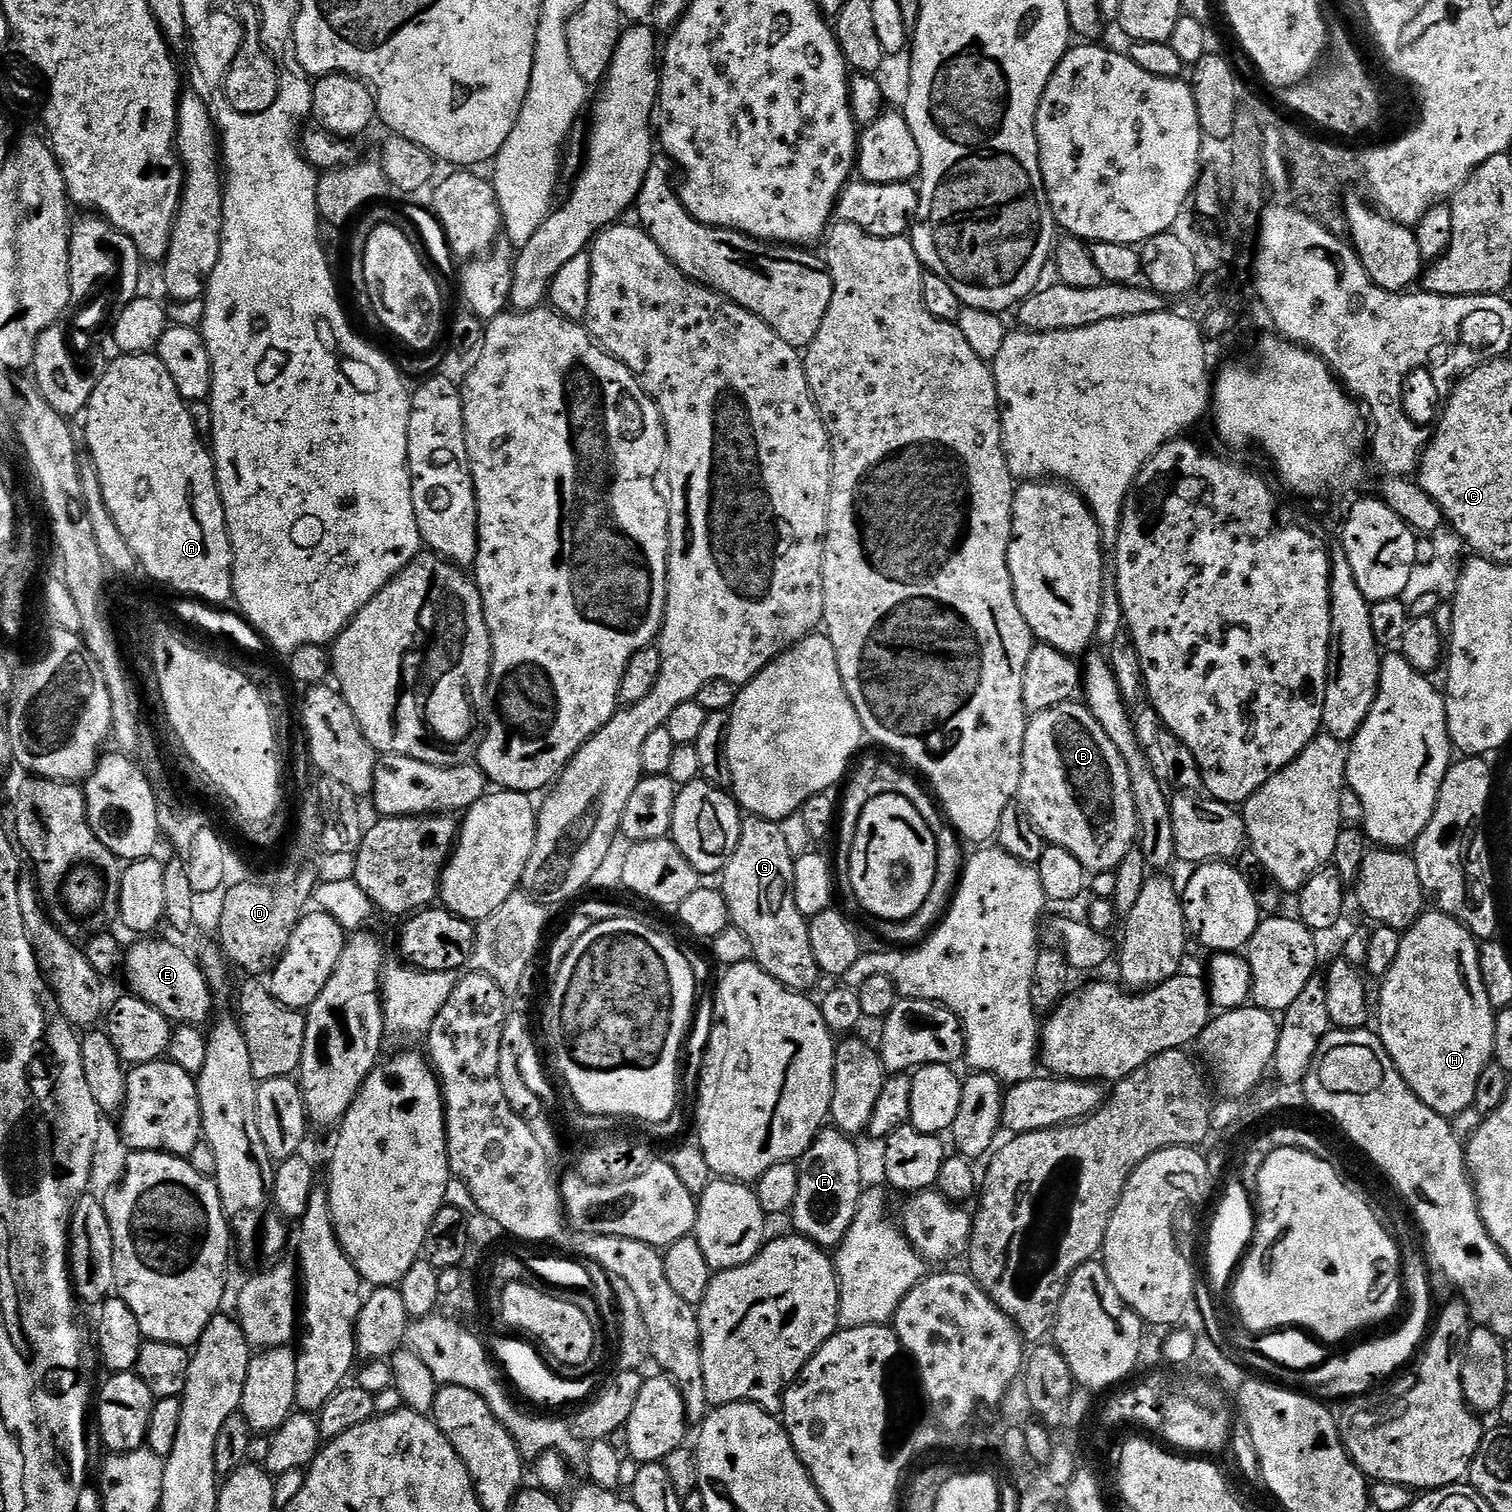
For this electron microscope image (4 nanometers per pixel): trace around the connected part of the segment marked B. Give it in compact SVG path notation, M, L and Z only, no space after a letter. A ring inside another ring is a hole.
M1080 702L1059 704L1028 720L1018 803L1049 845L1064 847L1092 874L1117 869L1138 840L1126 762Z

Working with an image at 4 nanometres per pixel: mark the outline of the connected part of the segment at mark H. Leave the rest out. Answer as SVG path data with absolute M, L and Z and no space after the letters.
M1439 910L1425 911L1412 923L1412 927L1403 933L1398 956L1388 972L1382 977L1382 983L1384 985L1380 988L1380 1028L1378 1027L1378 1035L1384 1043L1385 1050L1390 1054L1394 1066L1400 1071L1402 1078L1410 1086L1410 1090L1415 1096L1426 1106L1430 1106L1430 1110L1434 1110L1439 1116L1453 1118L1452 1116L1458 1115L1459 1112L1466 1111L1476 1100L1476 1087L1479 1086L1480 1079L1483 1078L1484 1071L1488 1068L1488 1063L1492 1064L1494 1060L1495 1022L1498 1013L1497 1009L1492 1007L1490 994L1486 992L1486 982L1482 976L1482 966L1480 965L1480 944L1477 938L1472 935L1466 924L1461 924L1454 917Z

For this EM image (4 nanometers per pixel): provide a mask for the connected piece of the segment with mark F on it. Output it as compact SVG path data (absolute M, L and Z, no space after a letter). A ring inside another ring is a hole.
M828 1126L821 1130L814 1142L798 1161L798 1190L796 1201L790 1209L790 1217L796 1223L795 1231L807 1240L812 1240L825 1250L835 1250L846 1238L850 1226L854 1222L854 1214L858 1210L858 1202L862 1191L860 1184L860 1152L856 1149L857 1141L847 1132L841 1132L835 1126Z

